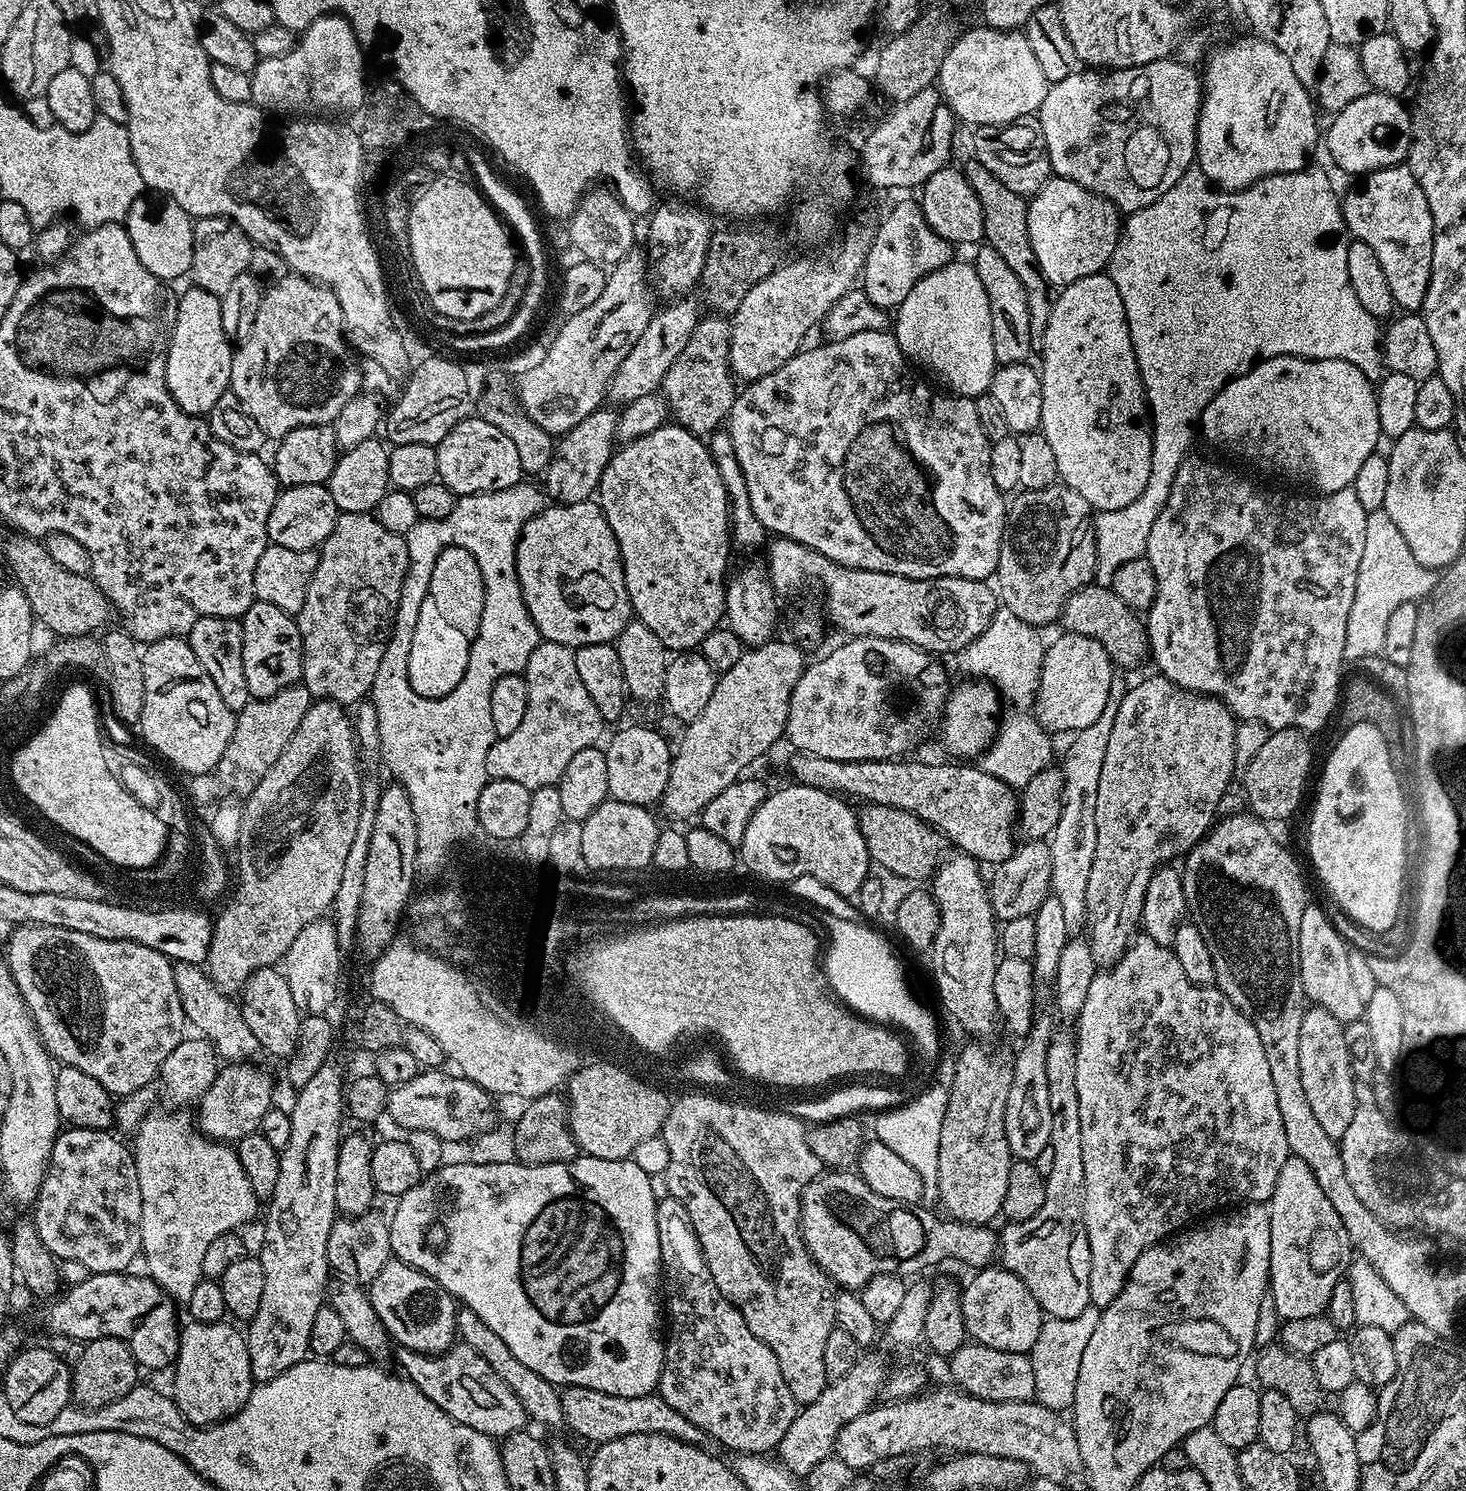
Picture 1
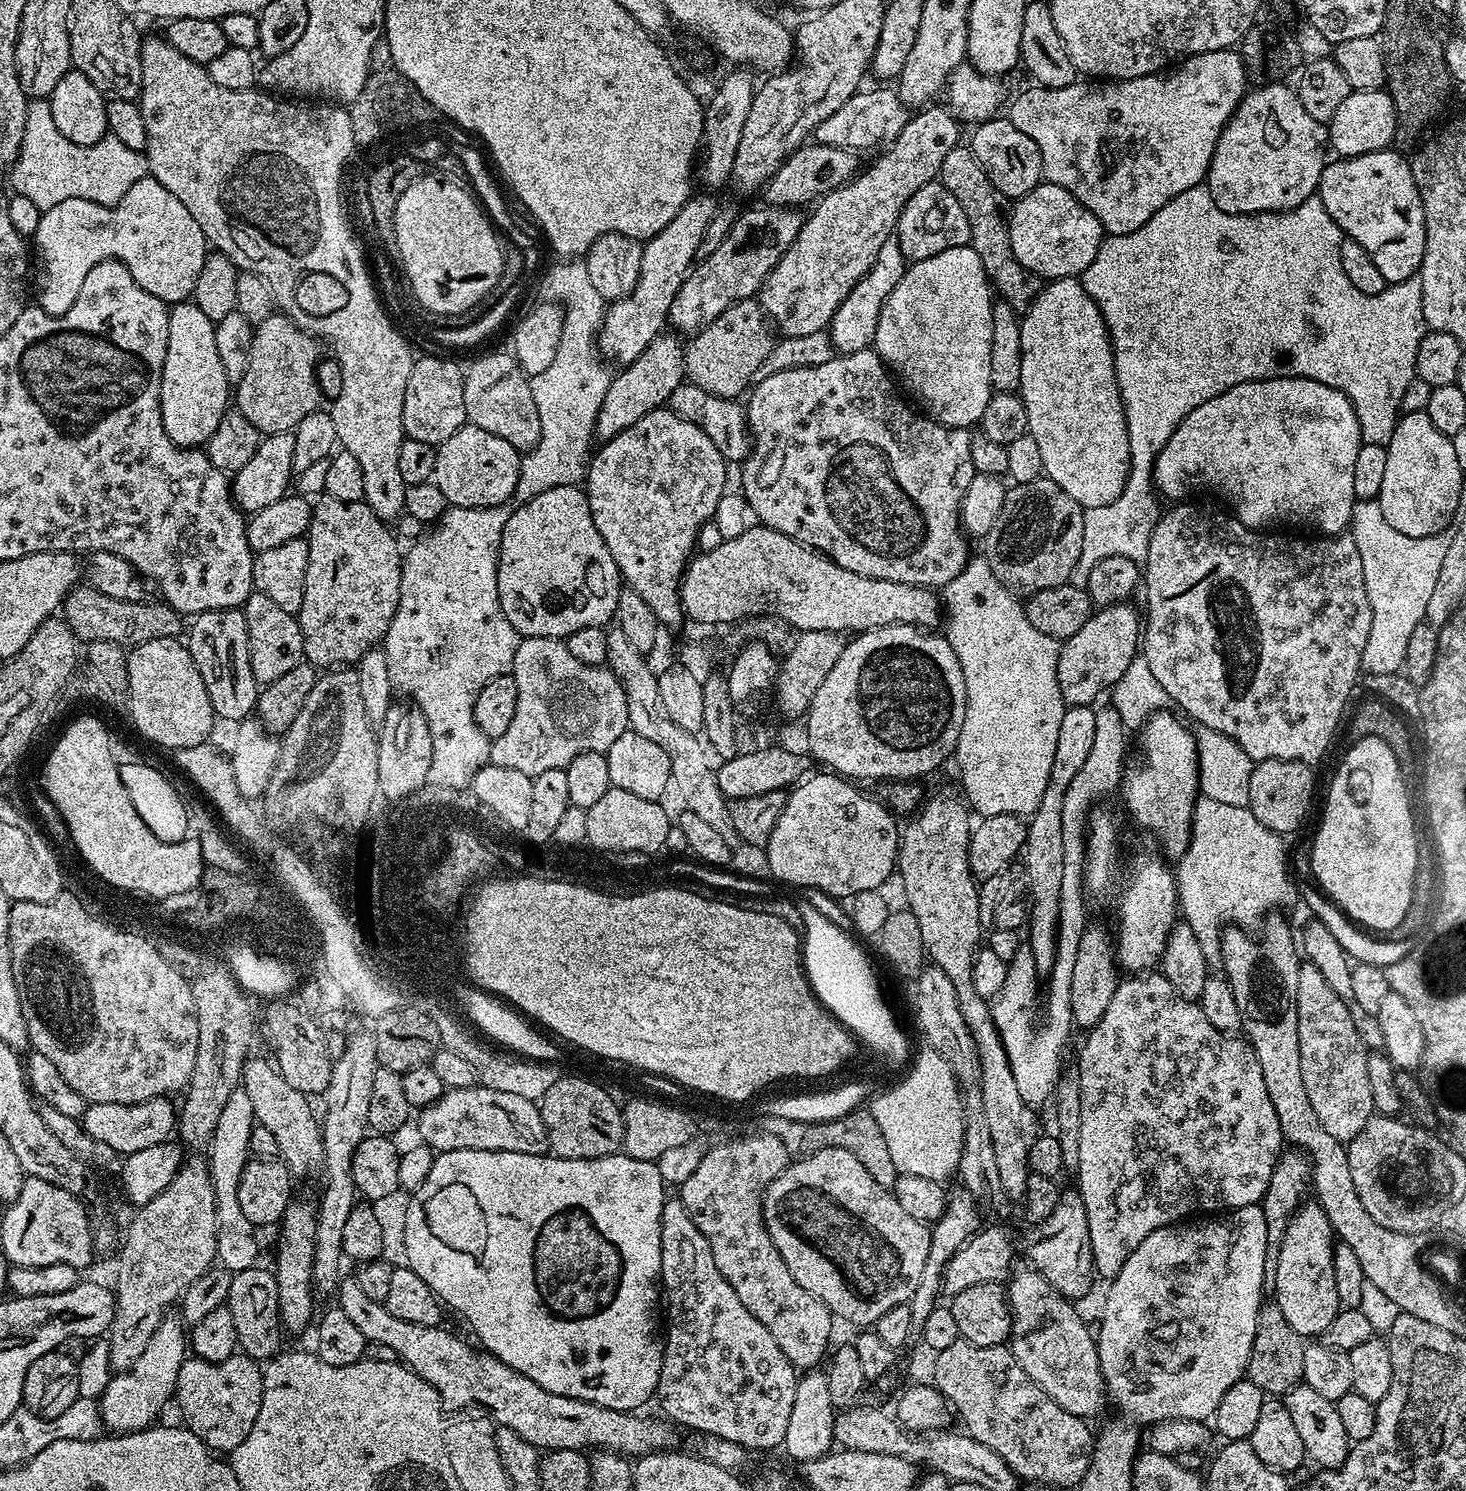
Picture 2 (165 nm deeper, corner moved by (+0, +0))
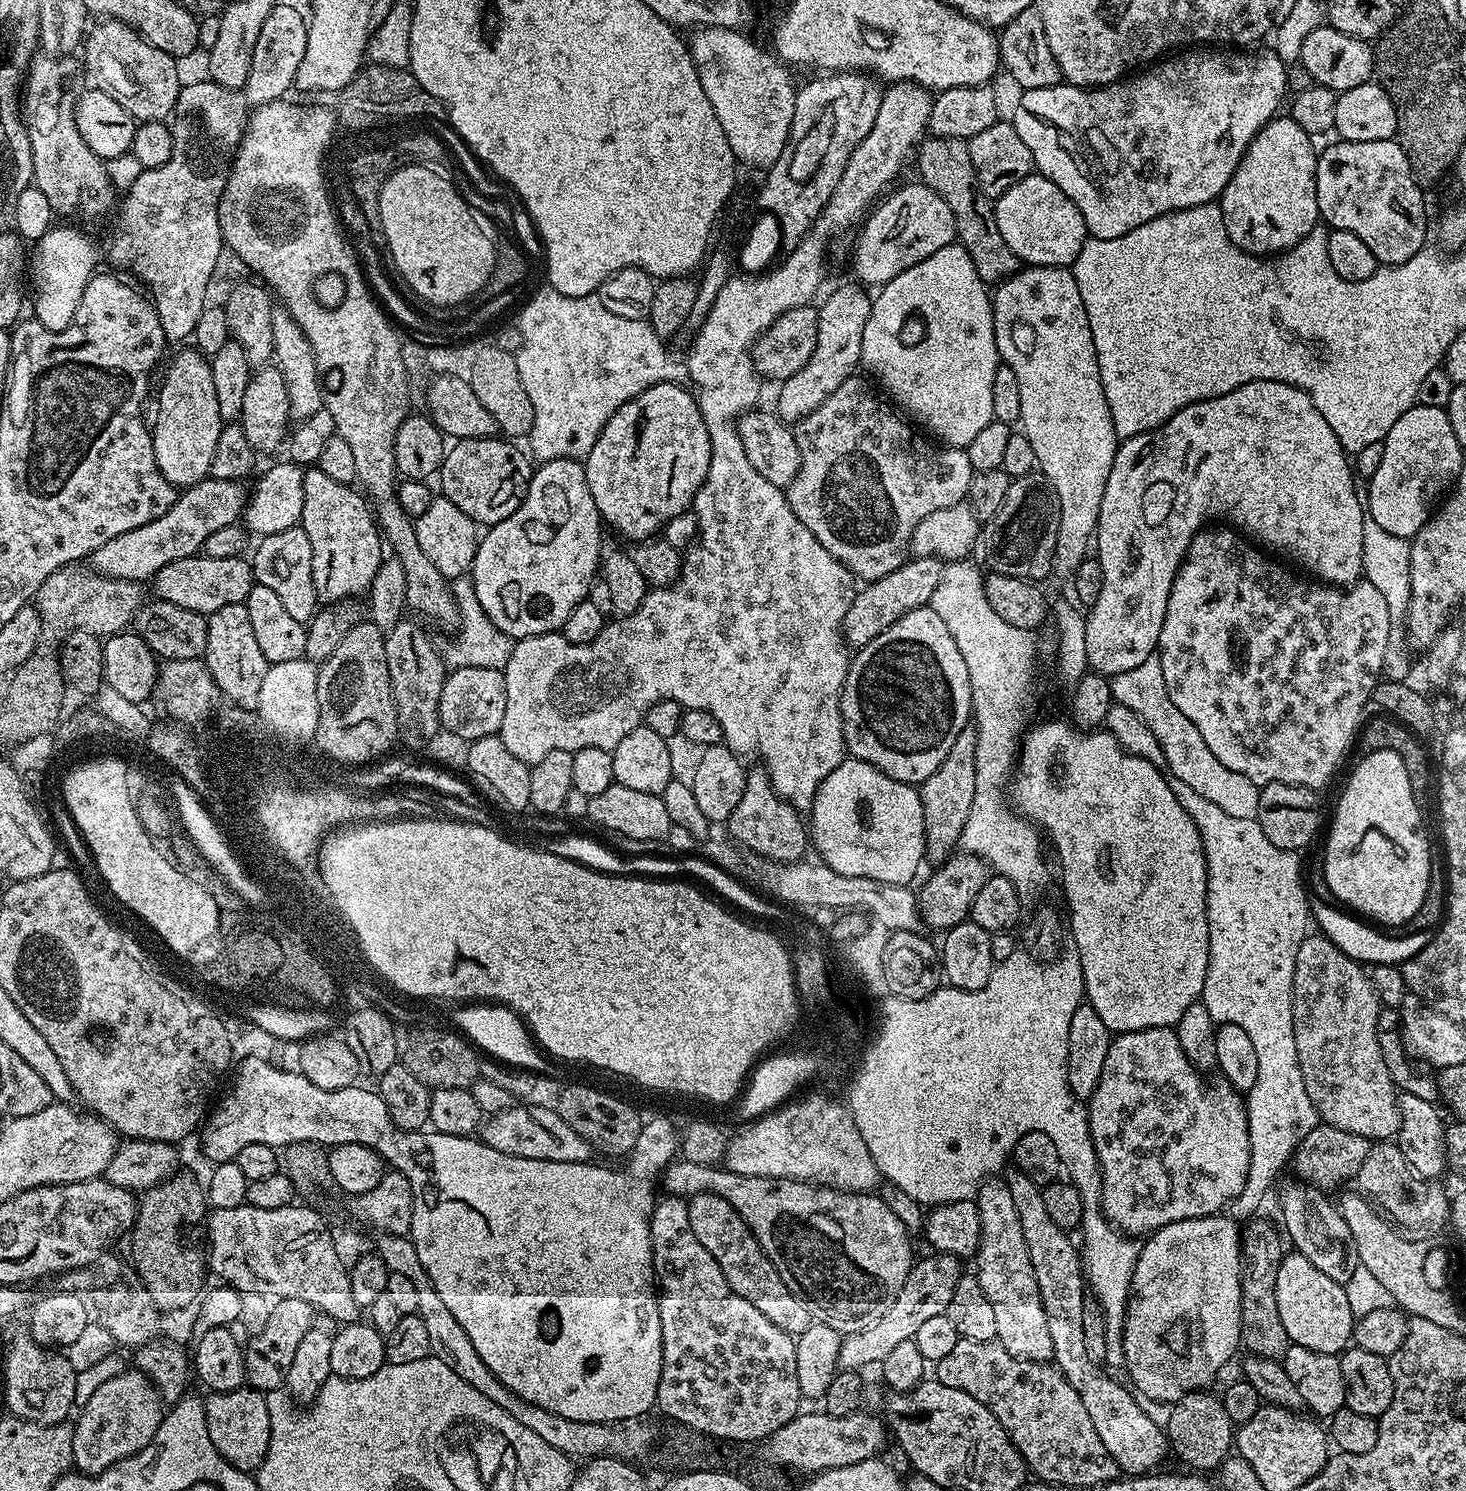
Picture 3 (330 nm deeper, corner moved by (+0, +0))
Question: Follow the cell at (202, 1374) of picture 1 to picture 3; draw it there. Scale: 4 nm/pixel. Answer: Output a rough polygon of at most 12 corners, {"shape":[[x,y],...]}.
{"shape":[[265,1393],[204,1400],[206,1430],[230,1466],[252,1474],[270,1446]]}

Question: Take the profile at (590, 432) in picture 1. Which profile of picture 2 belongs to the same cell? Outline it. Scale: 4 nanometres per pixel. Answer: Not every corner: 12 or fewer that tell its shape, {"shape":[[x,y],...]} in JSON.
{"shape":[[661,334],[613,377],[595,435],[614,438],[684,382],[685,347]]}

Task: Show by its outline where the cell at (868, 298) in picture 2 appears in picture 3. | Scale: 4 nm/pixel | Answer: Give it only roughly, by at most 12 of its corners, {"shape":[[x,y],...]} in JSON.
{"shape":[[844,284],[818,311],[818,342],[779,385],[794,426],[862,364],[873,297]]}

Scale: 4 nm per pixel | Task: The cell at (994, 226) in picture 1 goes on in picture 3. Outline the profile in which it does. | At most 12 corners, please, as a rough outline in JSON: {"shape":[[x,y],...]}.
{"shape":[[929,135],[919,179],[950,206],[956,240],[995,286],[1021,260],[998,231],[967,143]]}

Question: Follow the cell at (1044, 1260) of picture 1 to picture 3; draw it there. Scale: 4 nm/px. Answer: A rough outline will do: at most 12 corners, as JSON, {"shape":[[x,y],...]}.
{"shape":[[954,1256],[917,1259],[870,1326],[843,1337],[845,1372],[879,1365],[947,1313],[962,1275]]}

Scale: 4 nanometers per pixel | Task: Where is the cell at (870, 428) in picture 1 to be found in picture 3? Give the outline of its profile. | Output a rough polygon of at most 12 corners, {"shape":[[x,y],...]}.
{"shape":[[842,382],[794,425],[798,522],[871,582],[961,503],[965,449]]}

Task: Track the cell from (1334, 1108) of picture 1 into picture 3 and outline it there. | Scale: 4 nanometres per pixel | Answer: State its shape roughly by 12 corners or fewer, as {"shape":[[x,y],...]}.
{"shape":[[1321,934],[1294,962],[1294,1040],[1321,1121],[1400,1130],[1380,999]]}

